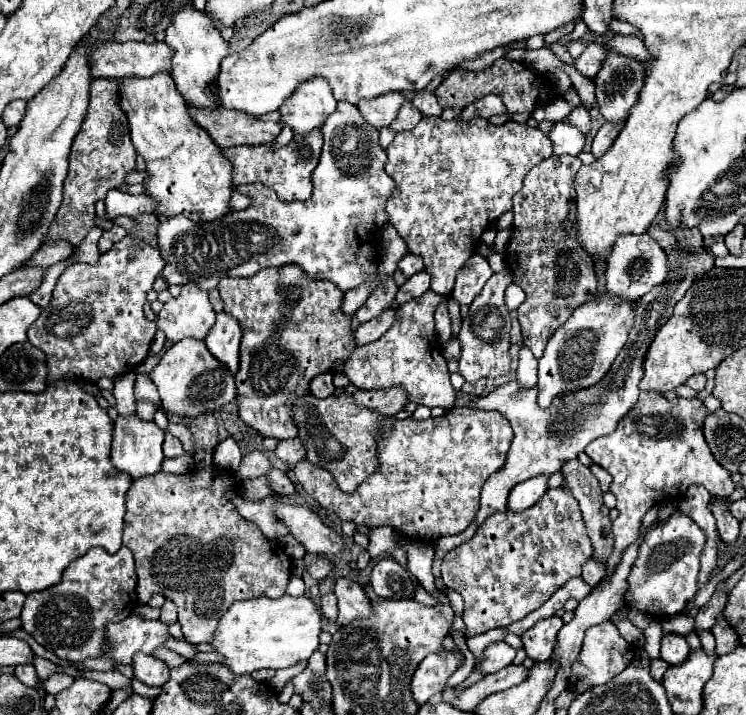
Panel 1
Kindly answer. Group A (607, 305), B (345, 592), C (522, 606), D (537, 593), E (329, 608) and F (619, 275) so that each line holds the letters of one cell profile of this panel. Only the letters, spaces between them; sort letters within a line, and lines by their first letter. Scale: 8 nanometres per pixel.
A
B
C D
E
F

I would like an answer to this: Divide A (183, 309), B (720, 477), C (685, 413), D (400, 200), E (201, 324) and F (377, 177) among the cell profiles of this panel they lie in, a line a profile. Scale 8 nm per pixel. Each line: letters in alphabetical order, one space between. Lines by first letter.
A E
B C
D
F

